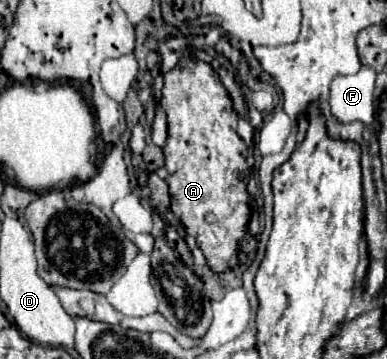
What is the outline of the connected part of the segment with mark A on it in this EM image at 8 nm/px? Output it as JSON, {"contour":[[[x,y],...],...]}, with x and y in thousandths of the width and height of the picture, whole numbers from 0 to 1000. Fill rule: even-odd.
{"contour":[[[478,150],[457,184],[437,201],[421,206],[426,240],[421,240],[421,273],[416,273],[416,301],[426,301],[432,318],[432,396],[421,412],[426,429],[426,468],[432,468],[432,496],[426,507],[437,513],[437,540],[442,540],[442,585],[463,607],[468,630],[478,635],[478,652],[504,657],[514,691],[525,696],[545,752],[576,758],[587,741],[602,741],[612,730],[612,708],[633,674],[638,657],[638,618],[643,618],[643,540],[638,540],[638,501],[649,490],[633,429],[638,407],[633,396],[612,379],[612,312],[597,295],[597,273],[581,256],[561,201],[509,167],[494,150]],[[550,596],[556,613],[535,618],[530,602]]]}

